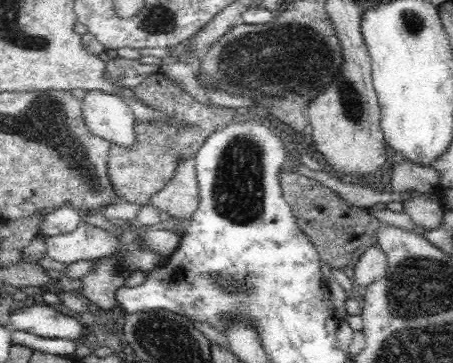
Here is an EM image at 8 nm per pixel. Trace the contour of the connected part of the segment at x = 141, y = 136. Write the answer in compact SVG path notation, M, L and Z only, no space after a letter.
M155 73L134 87L134 95L143 99L151 109L157 109L169 117L175 117L177 121L185 121L187 127L171 127L171 125L151 125L136 120L134 130L136 141L129 147L110 145L107 157L107 177L113 192L117 192L124 202L137 204L143 207L160 189L163 189L167 181L173 177L177 163L183 157L195 154L201 145L223 125L228 125L233 119L234 110L224 107L203 107L193 97L185 95L181 89L177 89L165 75Z

